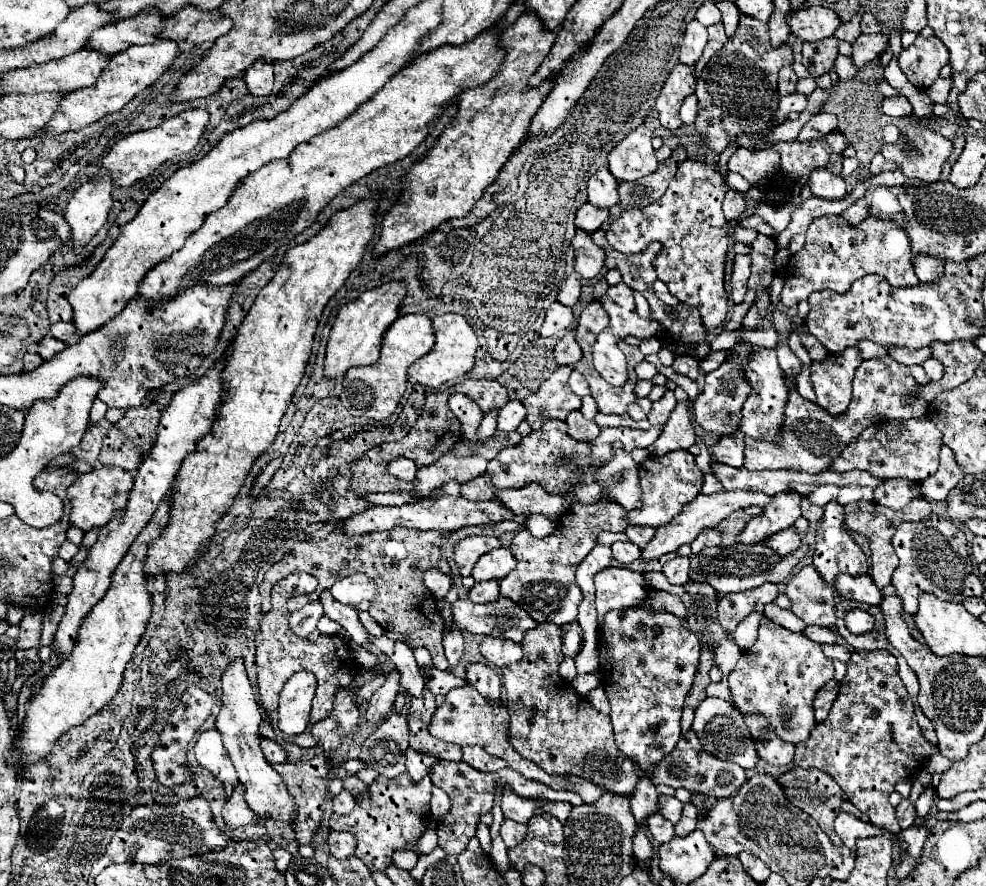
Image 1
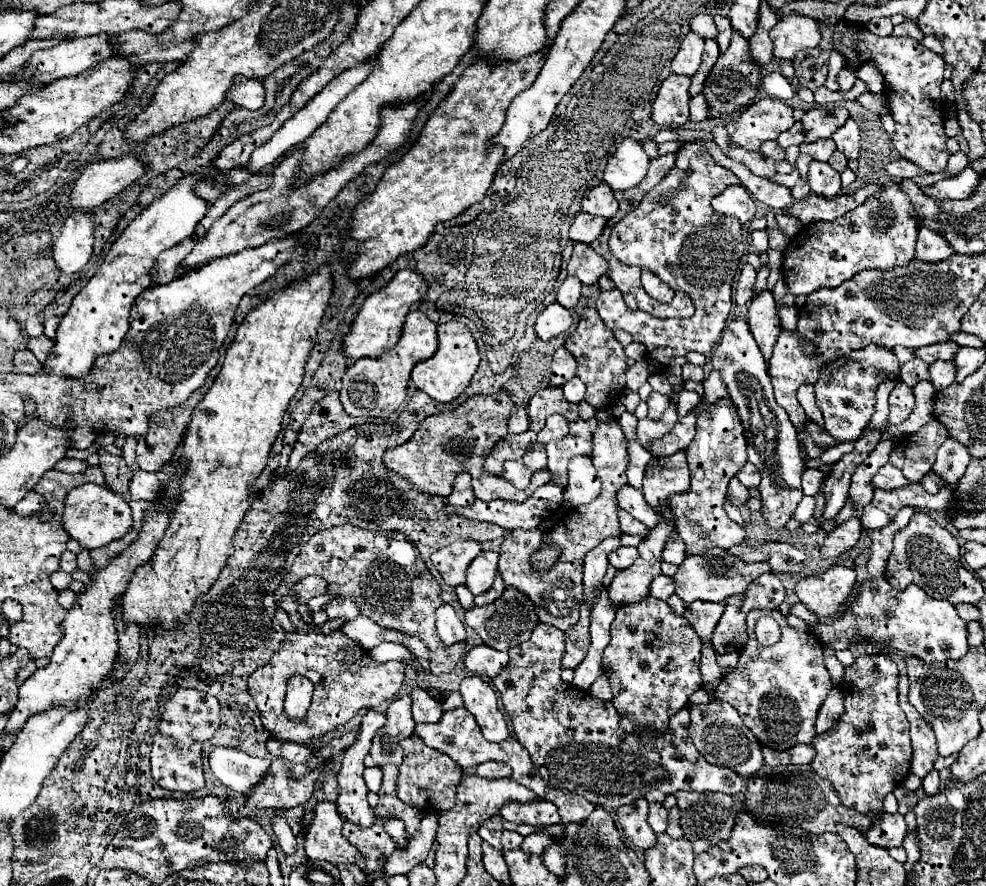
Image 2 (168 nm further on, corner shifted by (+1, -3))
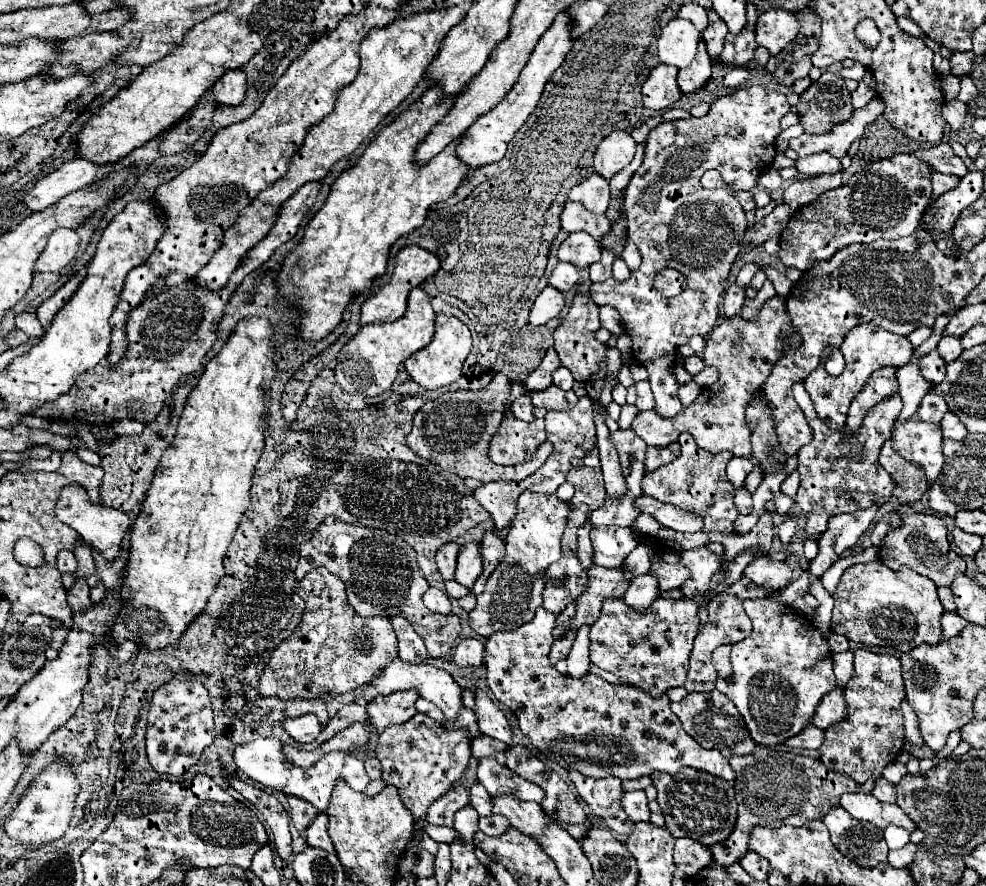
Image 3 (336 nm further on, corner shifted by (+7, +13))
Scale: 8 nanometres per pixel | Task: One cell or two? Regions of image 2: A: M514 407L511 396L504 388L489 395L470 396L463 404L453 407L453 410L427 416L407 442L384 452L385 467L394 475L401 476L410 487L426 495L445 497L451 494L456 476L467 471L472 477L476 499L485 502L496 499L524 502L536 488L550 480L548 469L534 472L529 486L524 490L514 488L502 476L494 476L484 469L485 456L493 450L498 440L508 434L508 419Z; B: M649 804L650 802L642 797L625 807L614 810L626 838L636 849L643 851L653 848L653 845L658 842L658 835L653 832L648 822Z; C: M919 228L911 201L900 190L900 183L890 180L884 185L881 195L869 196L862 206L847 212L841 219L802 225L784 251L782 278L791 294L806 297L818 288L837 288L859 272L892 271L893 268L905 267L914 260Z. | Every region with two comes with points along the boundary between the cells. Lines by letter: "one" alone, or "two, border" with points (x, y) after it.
A: one
B: one
C: one

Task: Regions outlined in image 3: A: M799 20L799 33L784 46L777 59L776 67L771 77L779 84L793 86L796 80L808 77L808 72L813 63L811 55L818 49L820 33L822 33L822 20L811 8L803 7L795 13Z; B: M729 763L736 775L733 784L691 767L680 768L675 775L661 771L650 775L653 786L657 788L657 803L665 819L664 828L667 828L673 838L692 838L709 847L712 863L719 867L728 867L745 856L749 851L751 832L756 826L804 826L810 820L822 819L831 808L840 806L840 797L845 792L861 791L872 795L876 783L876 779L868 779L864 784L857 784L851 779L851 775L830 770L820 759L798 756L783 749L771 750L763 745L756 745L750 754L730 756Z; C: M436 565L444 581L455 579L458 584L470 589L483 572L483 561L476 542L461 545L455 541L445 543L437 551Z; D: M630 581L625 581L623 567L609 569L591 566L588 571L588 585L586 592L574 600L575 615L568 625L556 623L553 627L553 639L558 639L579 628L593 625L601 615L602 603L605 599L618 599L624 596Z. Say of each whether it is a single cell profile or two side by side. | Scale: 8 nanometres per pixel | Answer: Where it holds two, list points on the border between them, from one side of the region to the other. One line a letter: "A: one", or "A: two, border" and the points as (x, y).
A: one
B: two, border (733, 784), (737, 804), (733, 831), (727, 839), (709, 847)
C: two, border (460, 545), (456, 555), (454, 578)
D: one

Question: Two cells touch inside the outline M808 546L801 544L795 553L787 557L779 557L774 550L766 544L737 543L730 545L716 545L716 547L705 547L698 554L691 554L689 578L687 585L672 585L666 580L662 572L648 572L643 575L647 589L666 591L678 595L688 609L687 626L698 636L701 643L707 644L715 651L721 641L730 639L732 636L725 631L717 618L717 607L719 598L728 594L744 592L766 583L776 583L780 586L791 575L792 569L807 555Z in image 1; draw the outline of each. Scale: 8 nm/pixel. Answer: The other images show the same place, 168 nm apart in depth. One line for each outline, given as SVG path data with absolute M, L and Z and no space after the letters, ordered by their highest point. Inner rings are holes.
M737 543L730 545L716 545L716 547L705 547L698 554L691 554L690 558L690 581L697 583L707 583L716 590L719 598L728 594L744 592L755 587L760 587L766 583L776 583L780 586L791 575L792 569L801 562L801 559L807 555L808 546L801 544L801 547L795 553L787 557L779 557L774 550L767 547L766 544L745 544Z
M648 572L643 577L647 589L666 591L682 599L688 609L688 628L711 650L715 651L721 641L732 637L718 622L719 596L711 585L694 581L682 586L672 585L662 572Z

